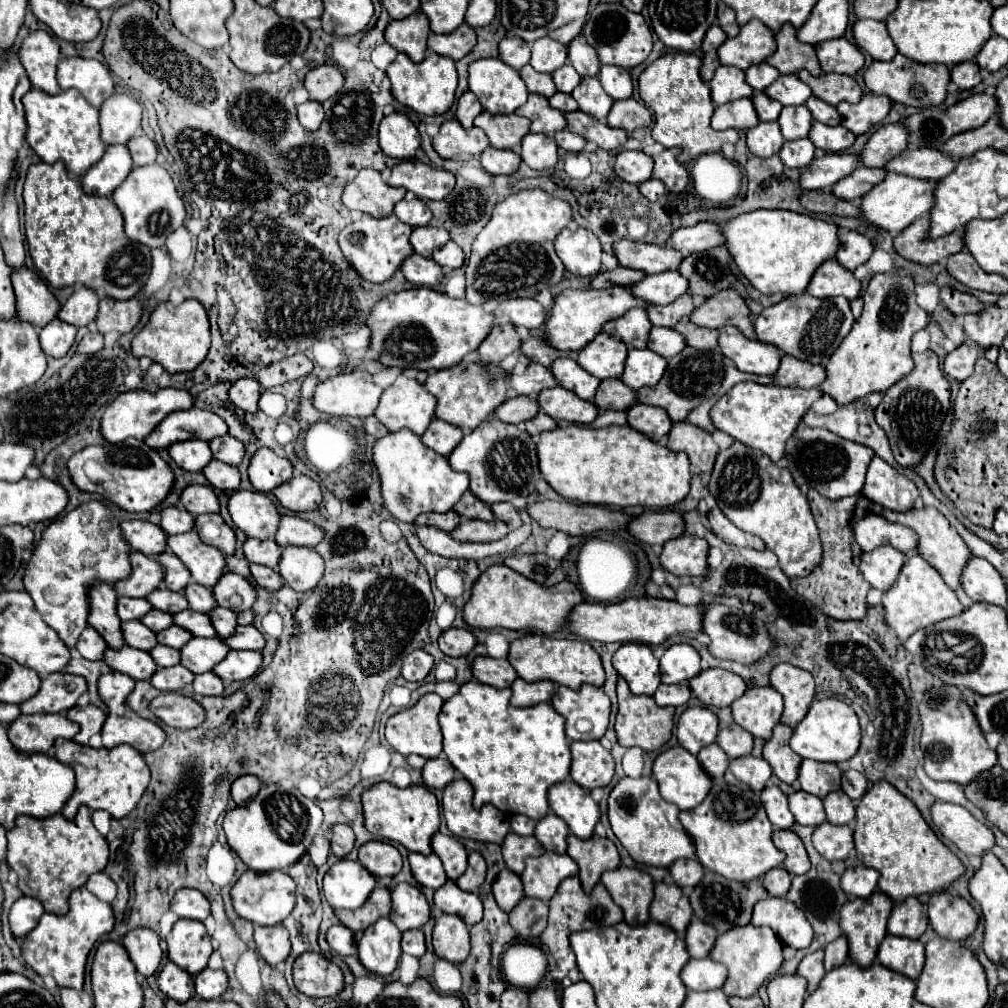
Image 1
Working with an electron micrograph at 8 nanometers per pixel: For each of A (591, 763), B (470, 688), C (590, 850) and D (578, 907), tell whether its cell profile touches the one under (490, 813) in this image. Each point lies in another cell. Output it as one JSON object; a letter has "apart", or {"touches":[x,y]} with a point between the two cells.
{"A":"apart","B":{"touches":[485,803]},"C":"apart","D":"apart"}

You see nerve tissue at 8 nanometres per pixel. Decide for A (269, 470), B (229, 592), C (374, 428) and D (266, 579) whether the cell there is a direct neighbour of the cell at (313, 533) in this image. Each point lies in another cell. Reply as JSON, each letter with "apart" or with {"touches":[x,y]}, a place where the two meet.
{"A":"apart","B":"apart","C":"apart","D":"apart"}

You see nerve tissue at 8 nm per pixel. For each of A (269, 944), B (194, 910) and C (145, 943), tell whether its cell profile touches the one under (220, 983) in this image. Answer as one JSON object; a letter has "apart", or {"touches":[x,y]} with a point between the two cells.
{"A":"apart","B":"apart","C":"apart"}

